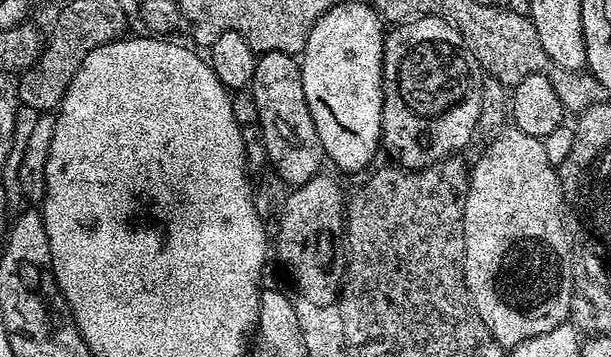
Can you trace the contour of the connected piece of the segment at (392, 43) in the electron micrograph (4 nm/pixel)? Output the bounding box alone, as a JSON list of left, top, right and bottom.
[382,16,486,170]

